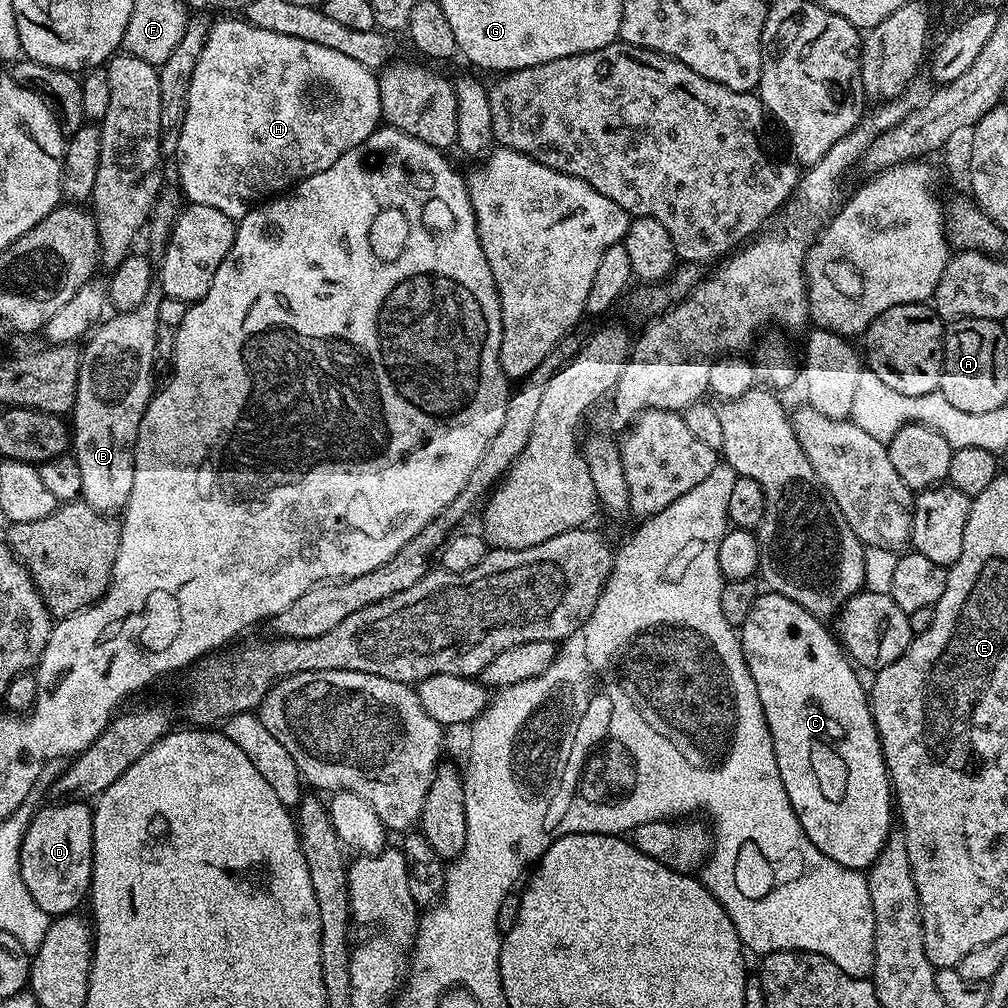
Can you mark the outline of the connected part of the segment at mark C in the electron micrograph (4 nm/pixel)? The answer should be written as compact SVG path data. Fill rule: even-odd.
M768 590L765 593L765 596L764 593L757 595L754 606L750 610L746 622L739 629L738 635L740 645L744 647L744 657L748 663L748 669L754 678L754 686L758 686L758 698L762 702L764 717L772 735L774 758L778 758L778 774L782 778L782 786L786 786L790 806L794 806L794 810L798 814L798 822L802 822L802 830L806 830L806 838L810 838L810 842L814 842L814 846L818 846L818 850L822 850L822 854L826 854L826 858L847 868L867 870L880 857L880 852L893 831L894 793L892 779L888 776L888 767L884 761L884 751L880 745L880 735L872 717L872 706L869 693L866 691L866 684L863 684L858 677L852 676L854 665L851 659L846 658L845 653L838 650L837 637L835 635L828 636L828 628L820 621L823 619L819 615L808 612L798 602L780 596L777 592Z

